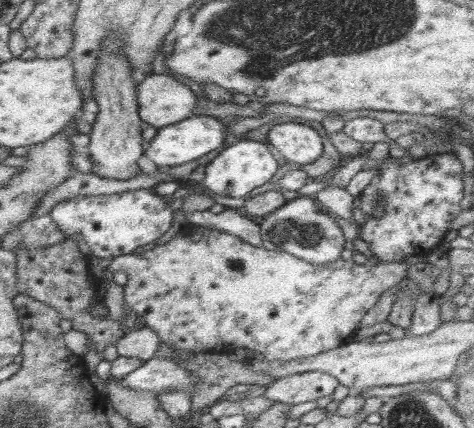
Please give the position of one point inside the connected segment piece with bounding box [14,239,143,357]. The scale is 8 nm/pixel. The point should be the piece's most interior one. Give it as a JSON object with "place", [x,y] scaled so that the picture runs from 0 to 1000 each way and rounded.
{"place":[122,643]}

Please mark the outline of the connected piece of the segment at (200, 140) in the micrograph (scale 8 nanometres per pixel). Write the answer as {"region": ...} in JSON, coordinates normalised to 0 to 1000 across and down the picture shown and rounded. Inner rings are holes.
{"region":[[[405,266],[386,283],[331,301],[329,315],[314,329],[316,341],[308,346],[306,362],[338,395],[363,400],[365,390],[426,369],[430,360],[468,341],[477,313],[481,313],[477,283],[447,271]]]}

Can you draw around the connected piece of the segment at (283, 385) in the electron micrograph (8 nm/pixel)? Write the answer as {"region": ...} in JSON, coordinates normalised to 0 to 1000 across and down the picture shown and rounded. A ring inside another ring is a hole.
{"region":[[[686,869],[629,871],[586,883],[561,907],[555,923],[614,949],[692,925],[709,911],[713,897],[711,883]]]}

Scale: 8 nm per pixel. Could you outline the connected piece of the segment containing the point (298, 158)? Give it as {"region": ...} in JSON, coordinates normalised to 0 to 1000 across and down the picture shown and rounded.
{"region":[[[629,283],[578,292],[559,318],[605,379],[654,383],[681,357],[681,320]]]}

